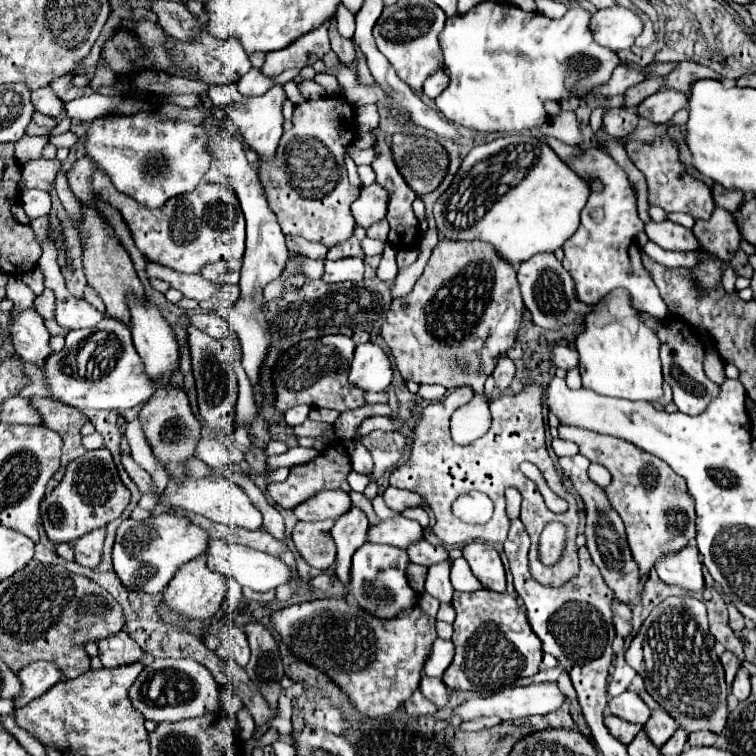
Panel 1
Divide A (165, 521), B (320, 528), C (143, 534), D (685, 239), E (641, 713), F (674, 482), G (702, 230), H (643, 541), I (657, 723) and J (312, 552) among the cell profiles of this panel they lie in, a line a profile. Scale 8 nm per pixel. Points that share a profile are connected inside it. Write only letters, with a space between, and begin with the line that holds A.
A C
B J
D
E
F H
G
I

